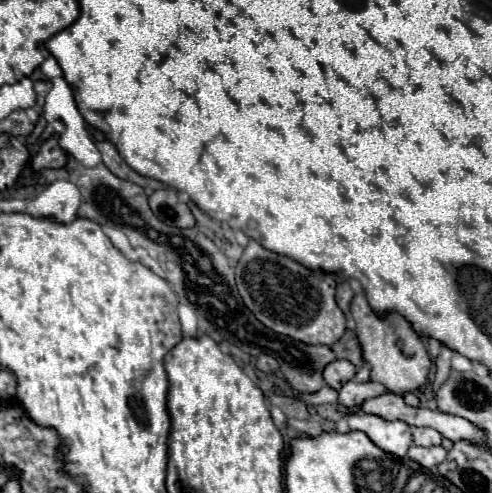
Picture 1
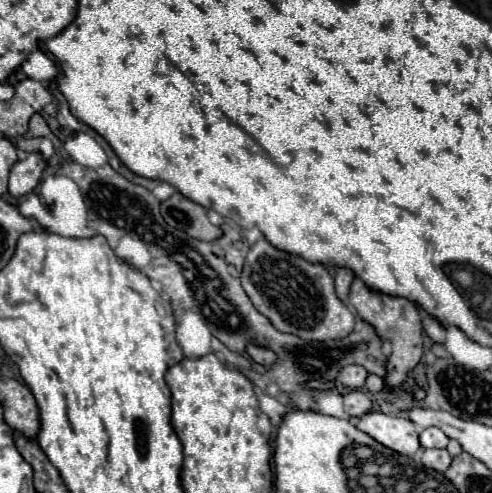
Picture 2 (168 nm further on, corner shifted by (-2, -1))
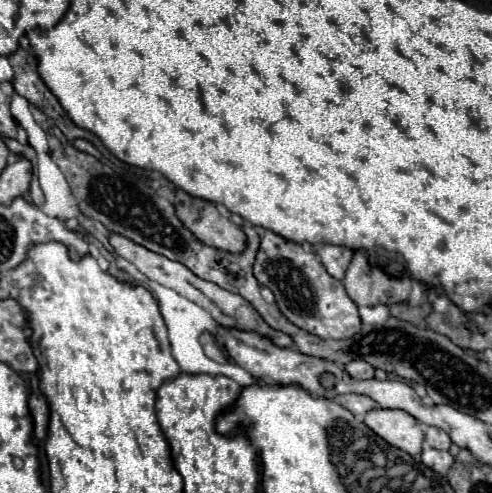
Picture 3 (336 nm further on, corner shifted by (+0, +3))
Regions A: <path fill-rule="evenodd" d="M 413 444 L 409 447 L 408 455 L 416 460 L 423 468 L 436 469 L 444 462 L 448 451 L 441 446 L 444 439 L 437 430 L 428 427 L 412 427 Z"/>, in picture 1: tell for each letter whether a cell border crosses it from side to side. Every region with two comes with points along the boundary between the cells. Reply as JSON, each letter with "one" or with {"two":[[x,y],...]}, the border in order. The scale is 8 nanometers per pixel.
{"A":{"two":[[413,443],[424,446],[440,445]]}}

